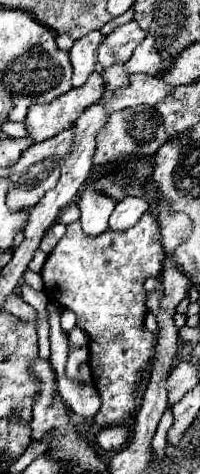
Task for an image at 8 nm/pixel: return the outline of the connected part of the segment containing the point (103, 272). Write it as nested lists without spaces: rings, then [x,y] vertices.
[[[146,212],[136,226],[124,230],[124,232],[104,232],[96,238],[90,238],[82,232],[80,222],[72,222],[66,226],[66,234],[56,244],[56,248],[48,254],[48,260],[42,268],[42,280],[44,280],[44,292],[50,302],[58,304],[60,308],[72,310],[76,314],[76,324],[80,330],[84,330],[90,338],[90,370],[92,370],[92,382],[100,394],[102,406],[94,418],[94,422],[100,428],[106,426],[120,426],[132,422],[134,412],[140,406],[140,386],[142,386],[142,374],[152,368],[154,354],[156,354],[156,342],[158,334],[148,332],[144,328],[144,316],[148,314],[146,308],[146,288],[144,280],[150,276],[160,276],[164,266],[164,248],[160,244],[160,230],[156,218]]]

